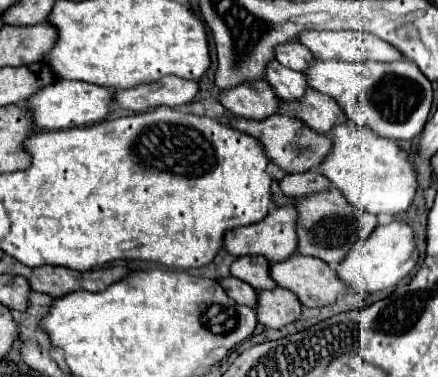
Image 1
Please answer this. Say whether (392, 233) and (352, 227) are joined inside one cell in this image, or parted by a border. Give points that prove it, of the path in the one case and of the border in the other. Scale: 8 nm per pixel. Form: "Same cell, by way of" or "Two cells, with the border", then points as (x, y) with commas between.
Two cells, with the border (334, 267), (362, 239), (368, 238), (369, 234), (380, 223)

